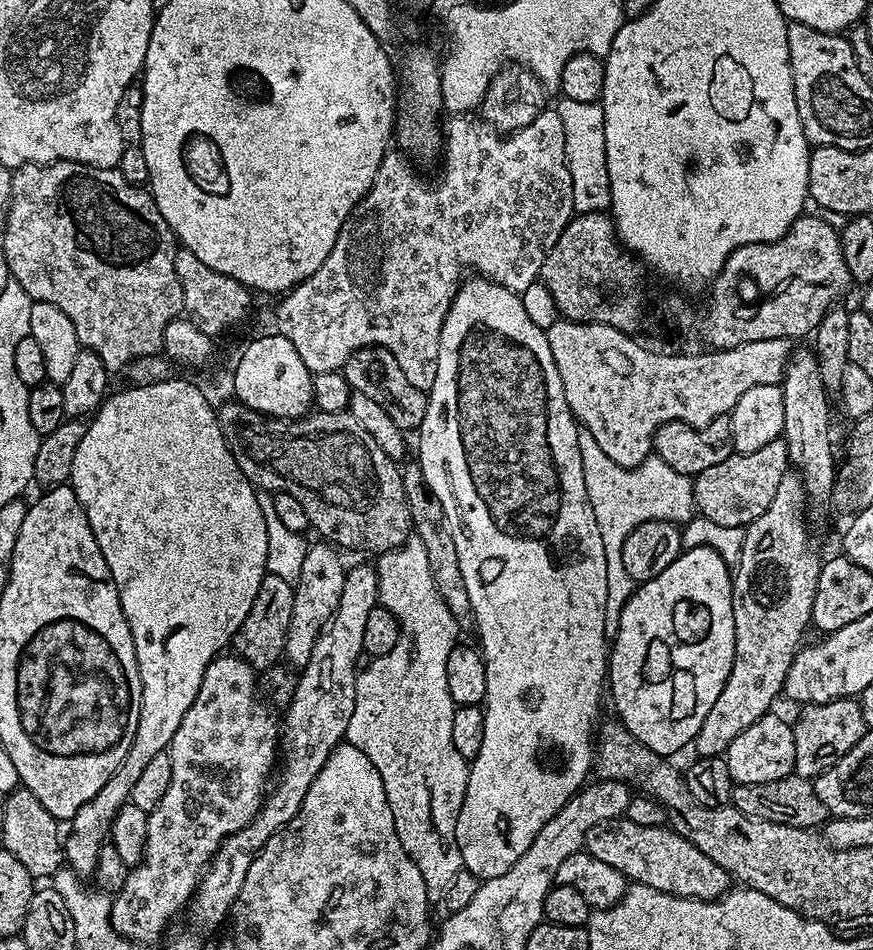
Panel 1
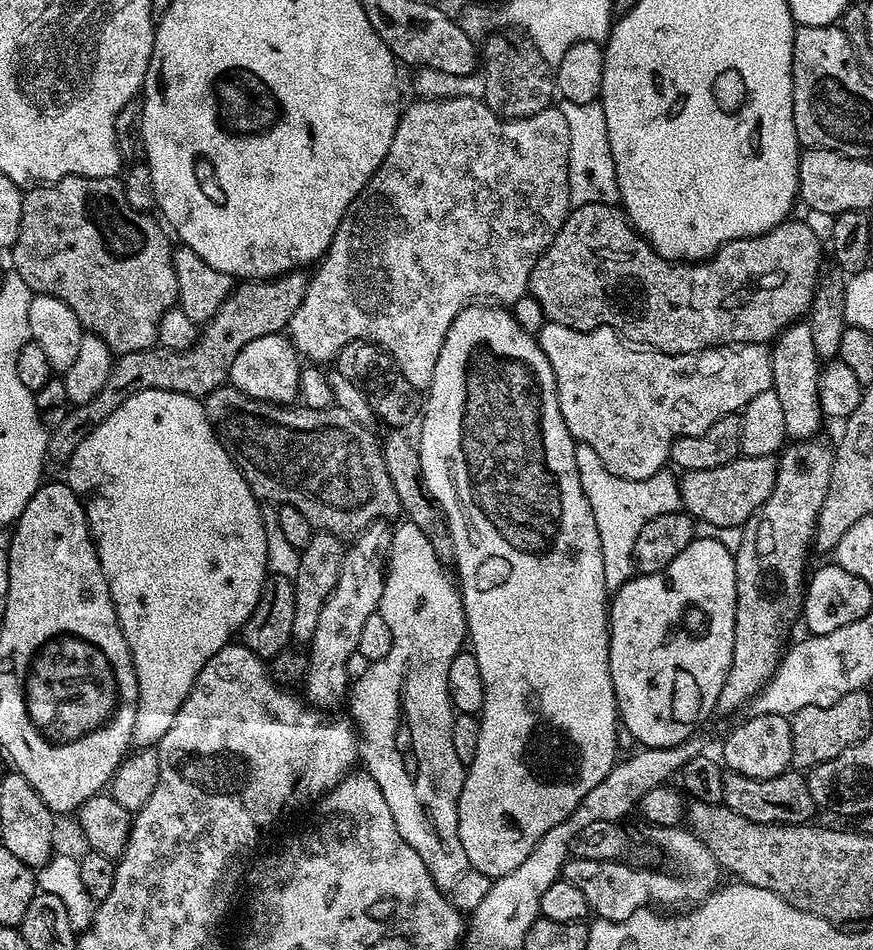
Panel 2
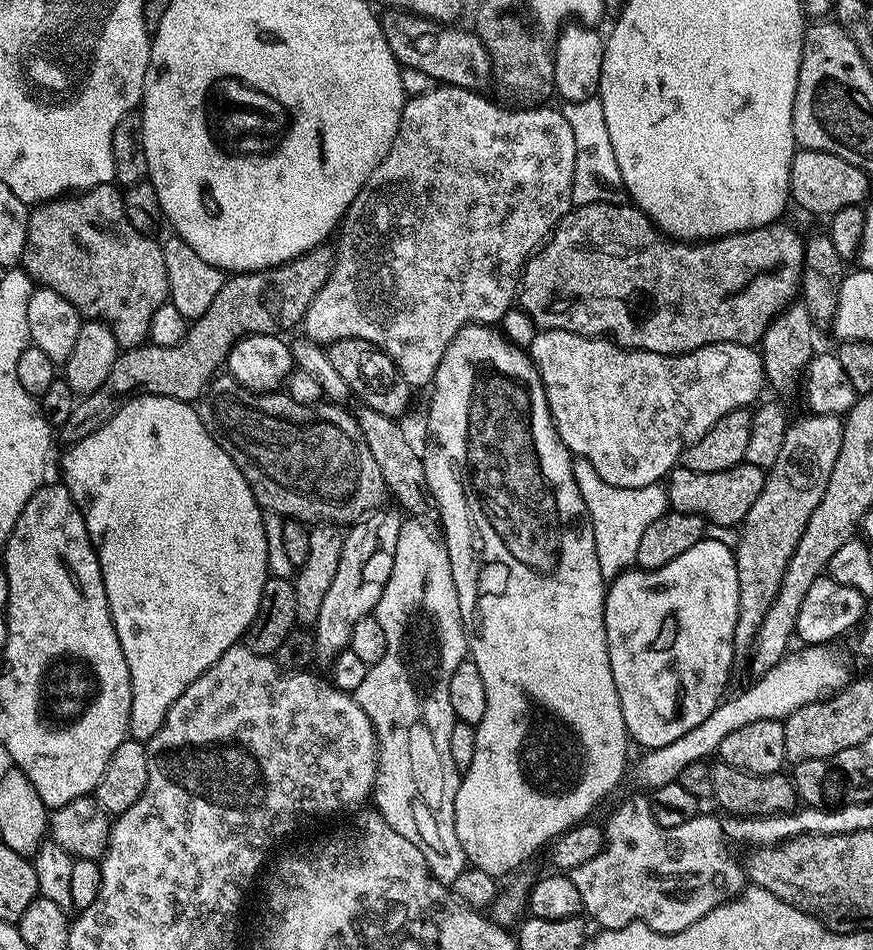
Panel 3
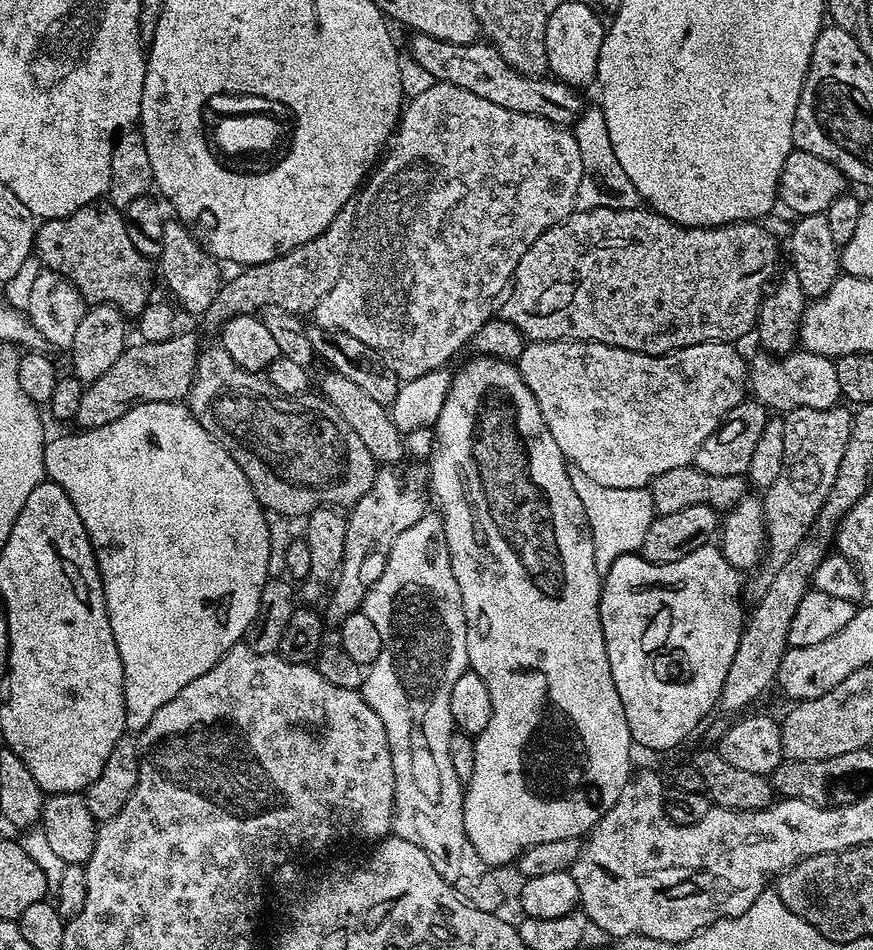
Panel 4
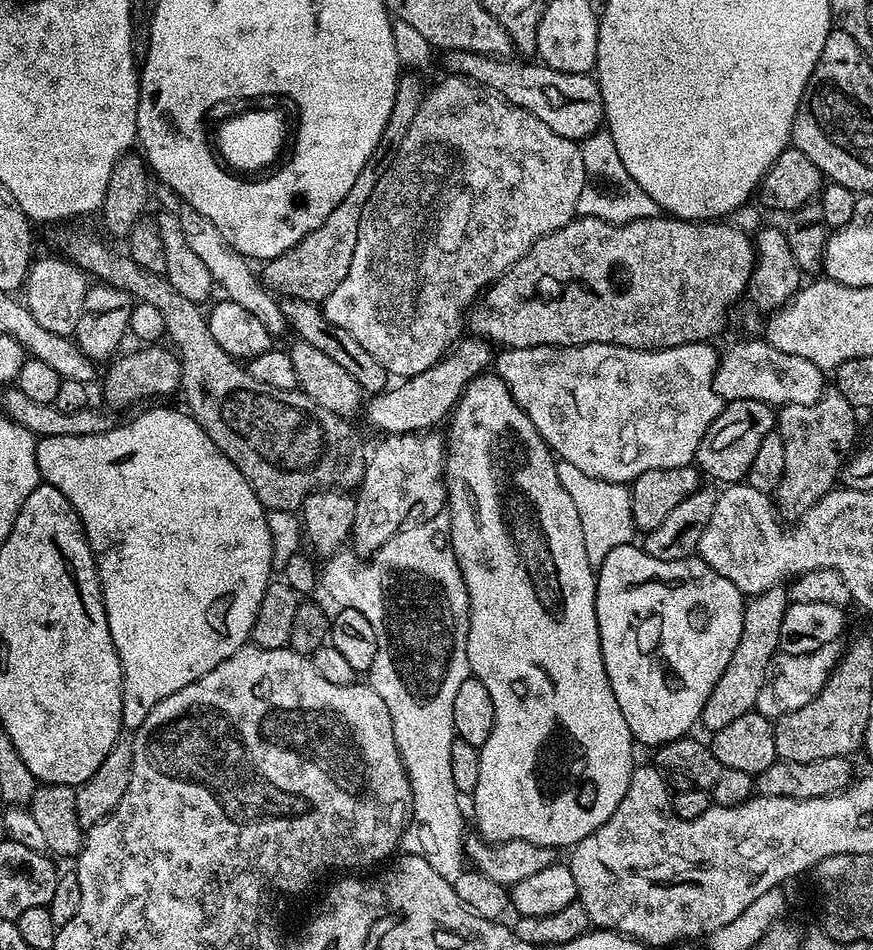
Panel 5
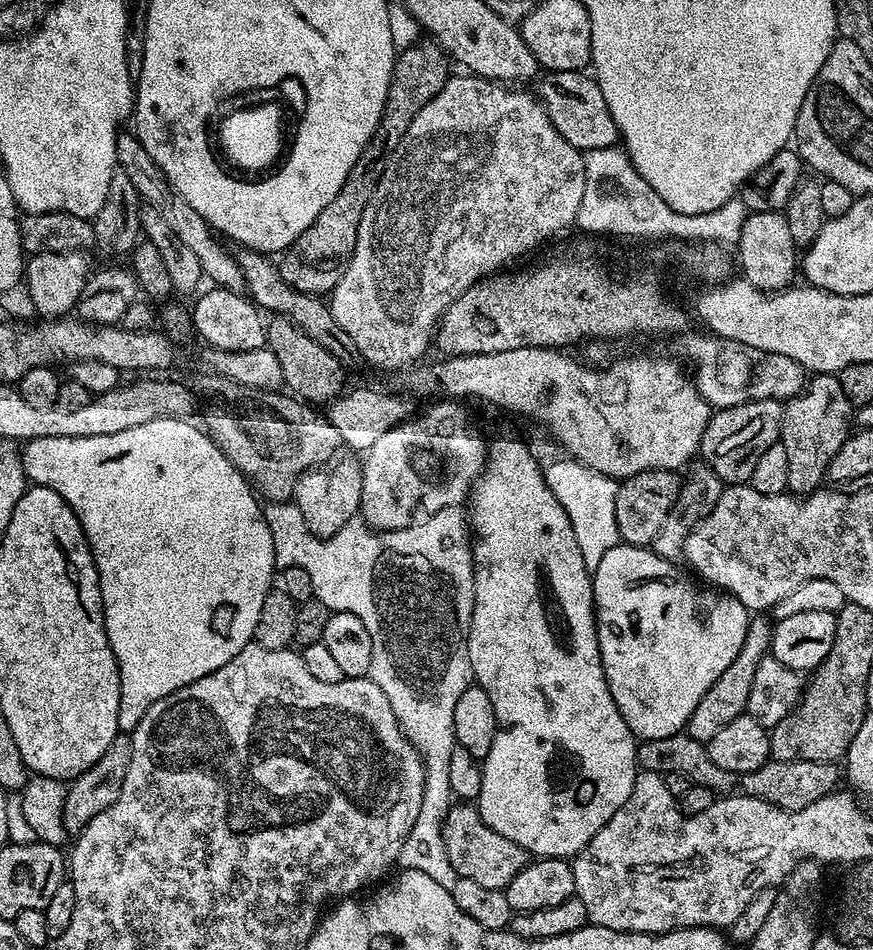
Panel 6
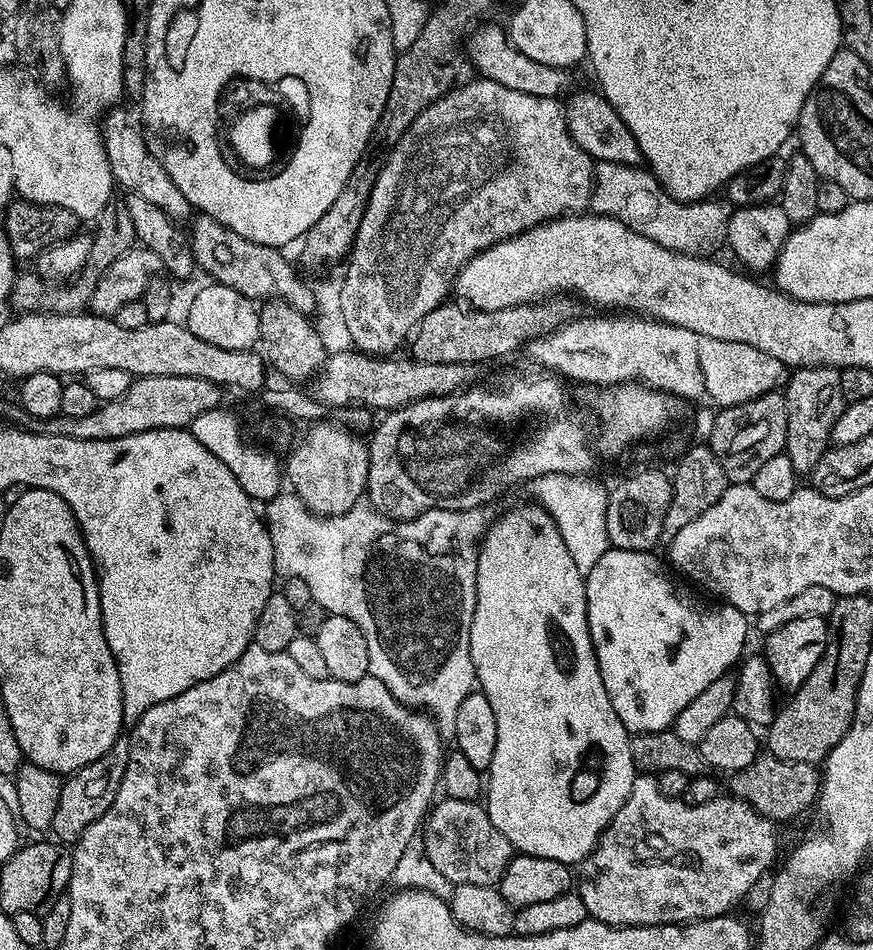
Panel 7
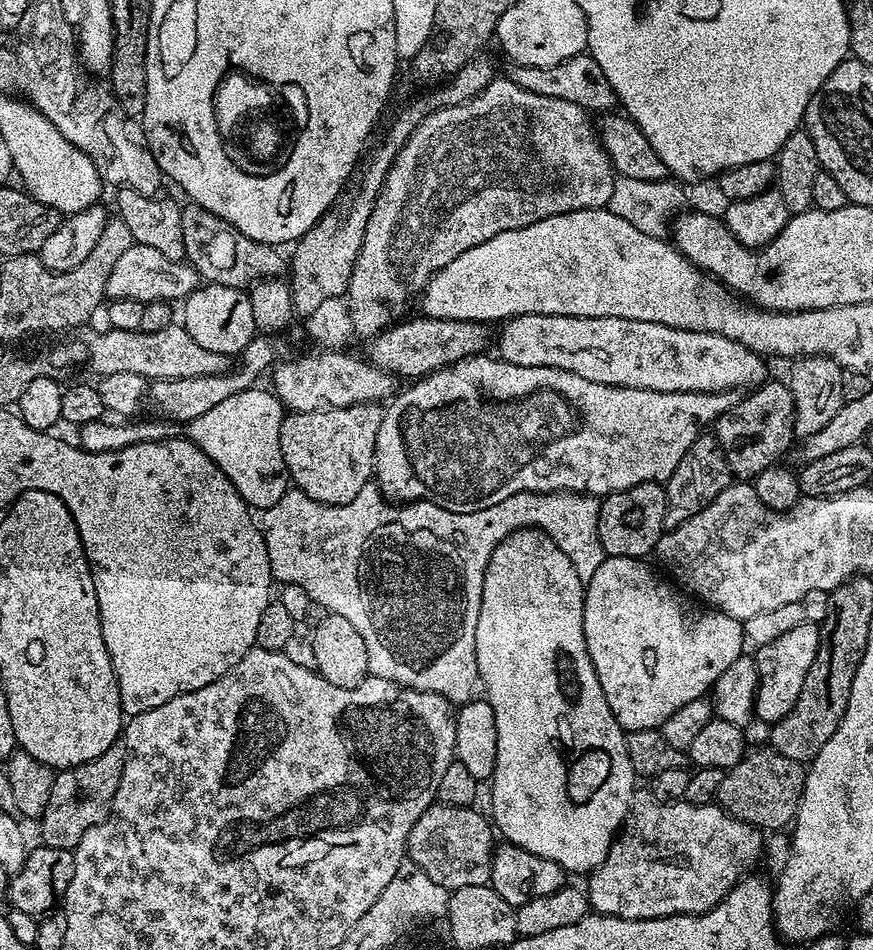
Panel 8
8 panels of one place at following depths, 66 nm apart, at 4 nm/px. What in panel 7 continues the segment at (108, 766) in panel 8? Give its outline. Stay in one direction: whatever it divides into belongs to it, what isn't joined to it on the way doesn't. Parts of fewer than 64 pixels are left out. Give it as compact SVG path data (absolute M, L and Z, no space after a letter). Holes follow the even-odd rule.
M121 734L114 742L114 746L110 746L106 754L102 754L102 758L90 762L90 766L82 766L64 780L62 794L58 798L58 808L54 810L54 822L50 829L51 835L56 835L57 837L53 837L61 845L75 845L80 835L98 818L102 818L110 802L114 802L114 794L118 794L118 786L122 786L122 778L126 774L130 754L128 742L129 737Z

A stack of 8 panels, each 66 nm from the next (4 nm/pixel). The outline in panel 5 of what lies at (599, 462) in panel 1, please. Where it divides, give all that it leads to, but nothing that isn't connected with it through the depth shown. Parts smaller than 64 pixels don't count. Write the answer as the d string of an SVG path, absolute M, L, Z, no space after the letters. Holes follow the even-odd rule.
M560 460L556 469L558 470L558 482L562 482L562 486L566 486L566 494L570 494L570 499L573 500L574 506L578 510L578 518L582 518L582 530L586 538L586 558L590 558L590 566L598 570L602 566L602 562L606 562L606 554L610 554L610 550L623 544L633 543L632 535L637 535L638 529L632 517L632 494L629 485L590 478L590 474L582 474L582 470L578 470L578 466L570 466L570 462L565 460Z

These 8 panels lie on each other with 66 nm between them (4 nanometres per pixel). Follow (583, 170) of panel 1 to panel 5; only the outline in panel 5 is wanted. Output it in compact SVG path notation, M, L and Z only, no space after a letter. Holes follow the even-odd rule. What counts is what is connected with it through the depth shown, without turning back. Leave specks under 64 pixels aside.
M607 130L591 132L584 140L579 141L582 154L582 166L586 170L584 189L578 198L577 216L589 216L605 220L607 224L625 224L642 218L657 215L658 209L654 198L630 178L626 166L622 166L622 158L618 158L618 150L614 147L614 138Z

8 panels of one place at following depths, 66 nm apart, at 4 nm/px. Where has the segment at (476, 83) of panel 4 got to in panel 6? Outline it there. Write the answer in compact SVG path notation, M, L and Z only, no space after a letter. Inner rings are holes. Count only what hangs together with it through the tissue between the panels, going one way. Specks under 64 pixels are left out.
M548 72L539 77L534 89L541 104L548 109L550 122L554 122L554 130L570 142L580 153L590 150L611 148L620 140L620 131L610 115L610 106L606 106L606 98L602 98L600 85L591 75L579 72Z

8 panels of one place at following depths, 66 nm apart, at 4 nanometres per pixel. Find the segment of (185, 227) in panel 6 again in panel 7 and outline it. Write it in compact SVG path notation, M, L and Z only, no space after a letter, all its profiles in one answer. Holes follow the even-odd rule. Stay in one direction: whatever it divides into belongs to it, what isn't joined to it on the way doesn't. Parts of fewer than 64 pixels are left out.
M122 108L109 109L102 120L102 135L104 137L104 149L107 152L107 160L110 162L113 181L120 187L126 188L126 192L144 198L146 202L151 202L158 206L160 210L167 214L176 223L189 221L194 214L192 204L184 194L174 184L174 180L167 174L166 168L158 162L145 144L143 133L136 127L130 126L127 114Z

